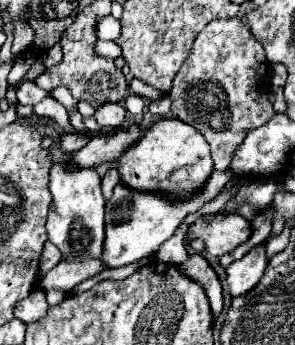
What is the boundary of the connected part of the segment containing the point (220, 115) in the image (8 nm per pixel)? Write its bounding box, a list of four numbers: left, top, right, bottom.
[168,18,276,170]

